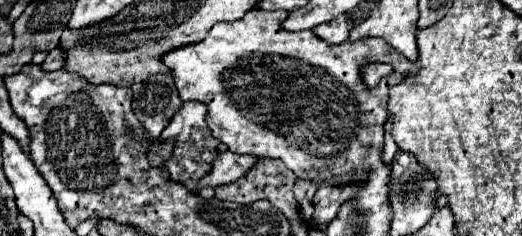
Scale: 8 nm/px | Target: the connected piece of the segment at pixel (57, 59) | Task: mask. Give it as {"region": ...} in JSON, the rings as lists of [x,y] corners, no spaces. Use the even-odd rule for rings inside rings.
{"region":[[[55,48],[55,50],[51,50],[49,54],[47,54],[47,58],[45,58],[45,62],[41,64],[41,68],[43,70],[57,70],[57,68],[63,68],[63,52],[59,50],[59,48]]]}

